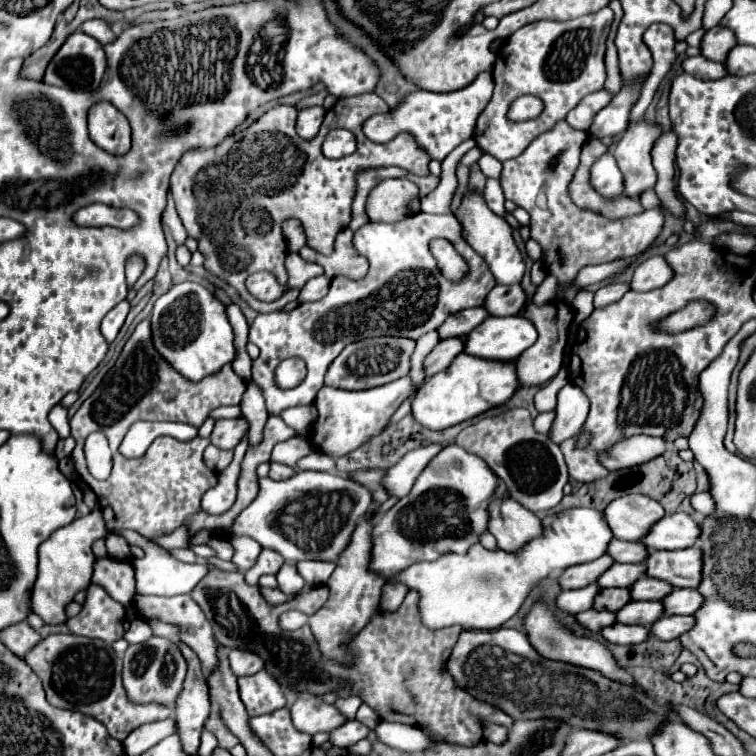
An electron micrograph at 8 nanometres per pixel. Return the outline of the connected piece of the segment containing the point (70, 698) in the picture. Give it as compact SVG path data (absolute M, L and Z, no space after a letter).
M50 635L42 639L24 661L32 667L32 671L40 677L46 697L54 707L80 711L90 715L106 725L110 737L124 741L130 731L144 723L168 719L172 709L160 703L152 705L136 705L128 699L126 689L122 685L122 659L114 653L114 649L100 641L88 639L80 635Z

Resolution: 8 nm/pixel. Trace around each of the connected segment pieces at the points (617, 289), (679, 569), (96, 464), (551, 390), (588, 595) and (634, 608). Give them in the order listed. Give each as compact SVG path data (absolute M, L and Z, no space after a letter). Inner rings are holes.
M610 283L610 285L604 285L594 295L594 307L606 307L610 303L616 303L618 299L622 299L622 295L626 291L630 291L630 285L626 285L626 283Z
M702 549L650 551L646 559L648 577L668 581L674 587L698 587L702 581Z
M100 431L90 433L86 439L84 453L86 453L90 473L96 479L106 479L110 475L110 469L112 469L112 453L110 453L106 435Z
M562 367L562 369L558 371L558 375L536 393L534 405L536 405L538 413L548 413L548 411L554 411L554 409L556 409L556 395L558 395L558 391L560 391L566 383L568 383L568 369Z
M592 583L588 587L582 587L582 589L574 589L574 591L564 591L558 595L556 599L556 605L562 609L562 611L568 611L568 613L582 613L582 611L588 611L594 607L594 599L596 595L600 593L600 585Z
M632 601L632 605L626 605L618 613L620 623L636 623L636 625L654 625L664 615L662 601Z

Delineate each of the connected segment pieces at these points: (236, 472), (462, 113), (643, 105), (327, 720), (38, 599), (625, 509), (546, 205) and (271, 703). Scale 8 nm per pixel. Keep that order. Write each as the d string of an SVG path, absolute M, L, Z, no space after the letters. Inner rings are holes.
M246 439L234 449L234 459L230 463L228 469L224 469L218 475L218 485L214 485L212 489L206 491L206 495L202 497L202 509L208 515L222 515L224 511L228 511L234 501L236 501L236 483L240 477L240 463L244 459L244 453L248 449Z
M484 71L480 73L474 83L470 83L466 89L452 91L452 93L430 93L430 91L412 91L404 99L398 101L396 109L390 109L388 113L376 113L364 121L364 134L372 141L380 143L393 139L398 133L406 131L432 153L432 159L442 161L454 147L458 147L462 141L470 139L476 127L478 115L484 111L484 105L488 105L492 97L494 81L492 73Z
M666 23L650 25L646 29L646 33L644 33L644 43L648 45L648 49L650 49L650 53L654 57L654 67L652 67L650 77L646 79L646 83L642 87L640 99L630 109L630 122L636 122L644 115L644 111L652 103L652 97L654 97L658 85L662 83L662 79L666 77L666 73L672 69L672 65L678 59L678 53L674 51L674 45L676 45L674 31Z
M306 693L297 695L296 701L290 705L290 713L296 729L308 735L320 731L330 733L332 729L346 723L346 717L334 705L328 705L320 697Z
M94 509L86 517L74 519L70 525L60 527L52 537L48 537L40 545L40 567L38 567L38 579L32 593L32 609L36 615L40 615L48 625L60 625L66 623L66 605L74 599L74 595L82 589L88 589L92 581L94 571L94 553L92 543L96 539L104 539L108 535L102 511Z
M626 495L612 501L604 509L604 515L608 517L608 525L612 525L612 531L616 531L616 539L640 541L650 533L652 525L666 515L666 511L650 497Z
M566 121L556 123L554 129L542 133L528 149L516 159L504 161L502 189L506 199L524 207L530 213L530 237L540 243L544 251L544 265L550 275L564 287L560 299L572 305L580 287L574 287L578 271L588 263L606 263L622 257L642 253L662 231L664 213L662 207L646 209L632 217L608 219L600 213L580 209L572 203L568 185L578 169L580 149L586 143L588 133L572 129Z
M264 669L252 677L238 677L238 687L240 699L246 705L250 717L272 713L288 703L280 683Z

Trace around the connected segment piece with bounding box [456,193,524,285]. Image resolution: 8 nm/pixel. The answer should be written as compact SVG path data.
M468 193L464 199L462 199L462 205L458 207L456 211L456 217L460 219L462 223L462 229L464 229L464 239L472 245L472 249L476 253L480 253L492 275L496 277L496 283L502 283L502 285L510 285L510 283L520 283L522 275L524 275L524 261L522 261L522 255L512 239L512 229L510 225L494 215L488 205L484 203L484 197L480 193Z

